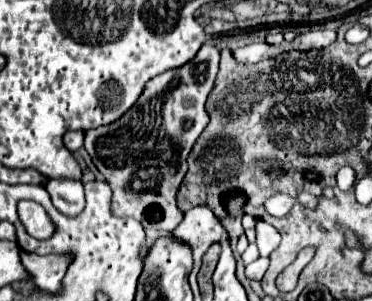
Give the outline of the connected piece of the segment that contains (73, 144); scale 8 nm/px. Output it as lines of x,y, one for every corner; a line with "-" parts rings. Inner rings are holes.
67,132
67,134
63,136
63,140
65,140
65,146
67,146
71,152
75,152
75,150
79,150
79,148
83,146
83,132

